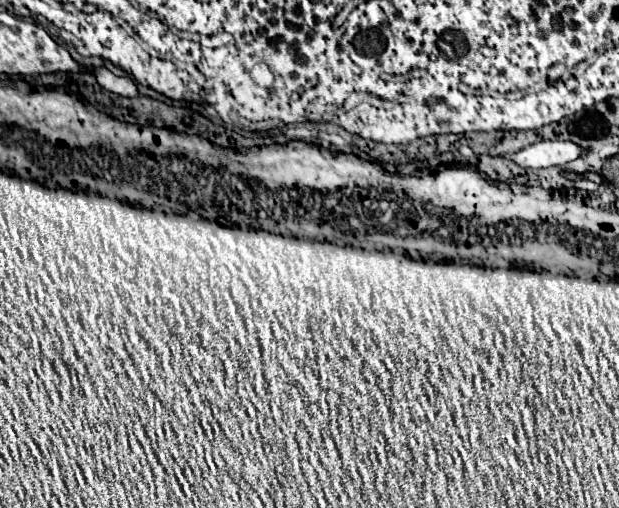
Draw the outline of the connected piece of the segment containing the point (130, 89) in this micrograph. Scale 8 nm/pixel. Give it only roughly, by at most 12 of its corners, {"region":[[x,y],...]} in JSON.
{"region":[[95,66],[97,82],[121,96],[137,96],[137,86],[127,76],[115,76],[105,66]]}

